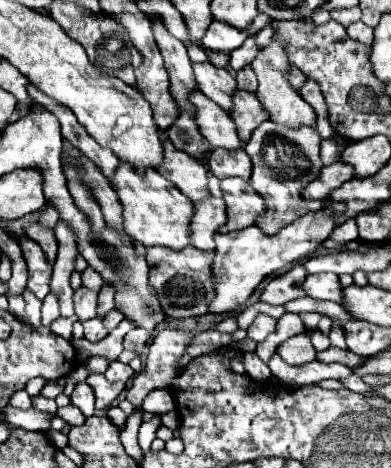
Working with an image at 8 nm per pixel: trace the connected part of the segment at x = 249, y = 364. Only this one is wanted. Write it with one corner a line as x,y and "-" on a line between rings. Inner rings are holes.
244,352
244,368
256,382
267,382
272,376
270,368
256,356
256,352

